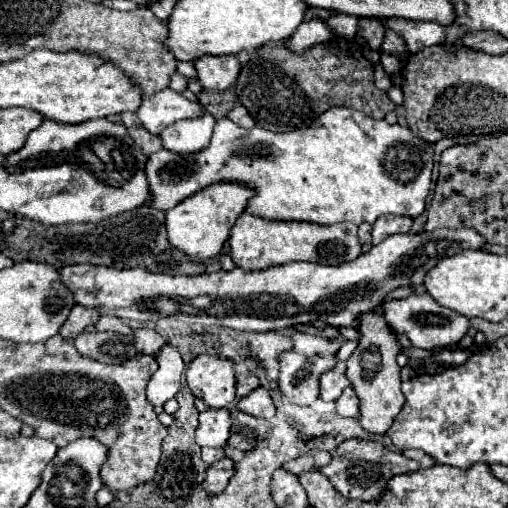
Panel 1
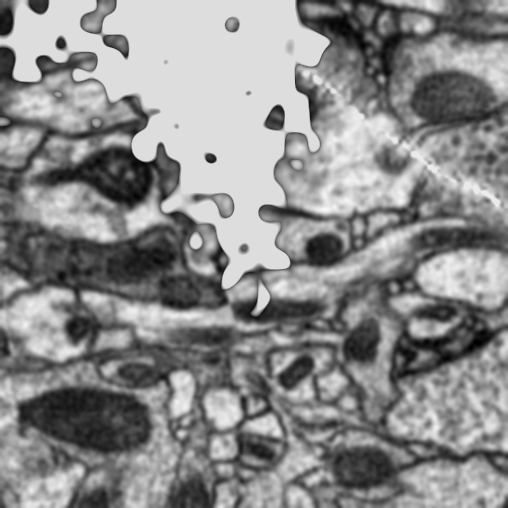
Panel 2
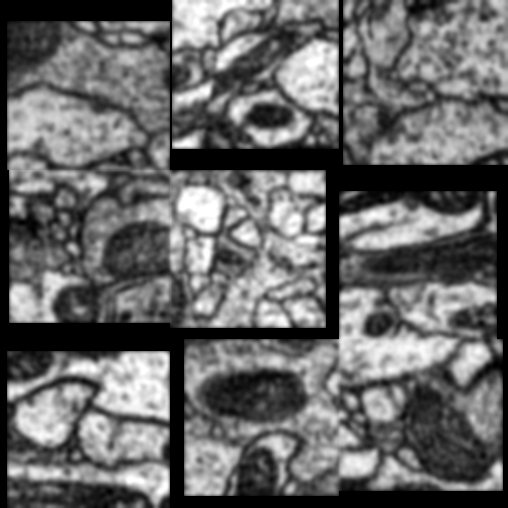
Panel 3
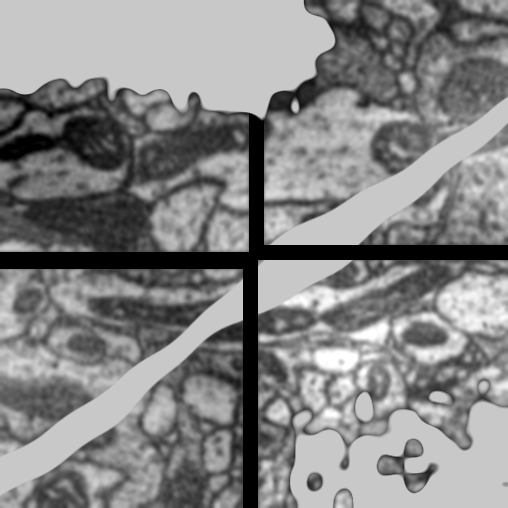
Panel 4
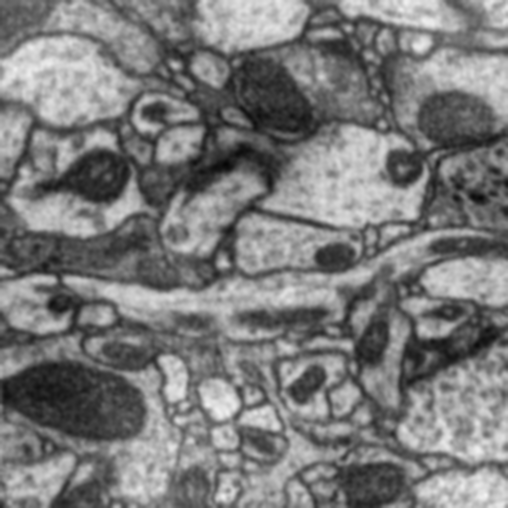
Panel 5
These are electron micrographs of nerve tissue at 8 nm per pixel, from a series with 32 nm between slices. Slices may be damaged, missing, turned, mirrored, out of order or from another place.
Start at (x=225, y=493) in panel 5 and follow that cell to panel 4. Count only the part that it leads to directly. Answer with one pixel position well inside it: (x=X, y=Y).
(x=229, y=498)

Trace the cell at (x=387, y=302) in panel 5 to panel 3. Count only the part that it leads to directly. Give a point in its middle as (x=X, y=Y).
(x=385, y=12)

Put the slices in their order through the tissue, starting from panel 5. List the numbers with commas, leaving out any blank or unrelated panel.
5, 2, 1, 3, 4

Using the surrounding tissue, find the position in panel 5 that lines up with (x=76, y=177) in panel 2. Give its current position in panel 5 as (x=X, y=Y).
(x=61, y=187)

